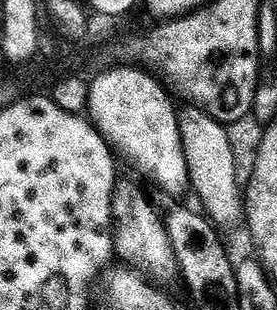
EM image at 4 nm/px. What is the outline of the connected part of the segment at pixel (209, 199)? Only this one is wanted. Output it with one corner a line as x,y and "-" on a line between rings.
197,105
178,111
178,128
182,138
182,152
186,158
186,175
202,202
201,210
207,219
225,233
226,254
231,262
238,264
255,258
254,242
250,231
244,226
244,187
238,184
240,168
233,159
227,128
216,122
208,112

